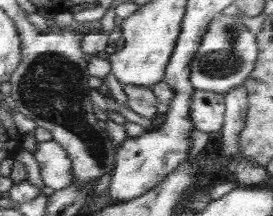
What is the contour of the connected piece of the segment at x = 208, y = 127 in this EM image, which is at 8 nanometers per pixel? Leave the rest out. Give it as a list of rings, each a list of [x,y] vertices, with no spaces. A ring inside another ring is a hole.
[[[194,90],[189,107],[189,119],[194,129],[207,133],[221,130],[224,112],[221,94]]]

